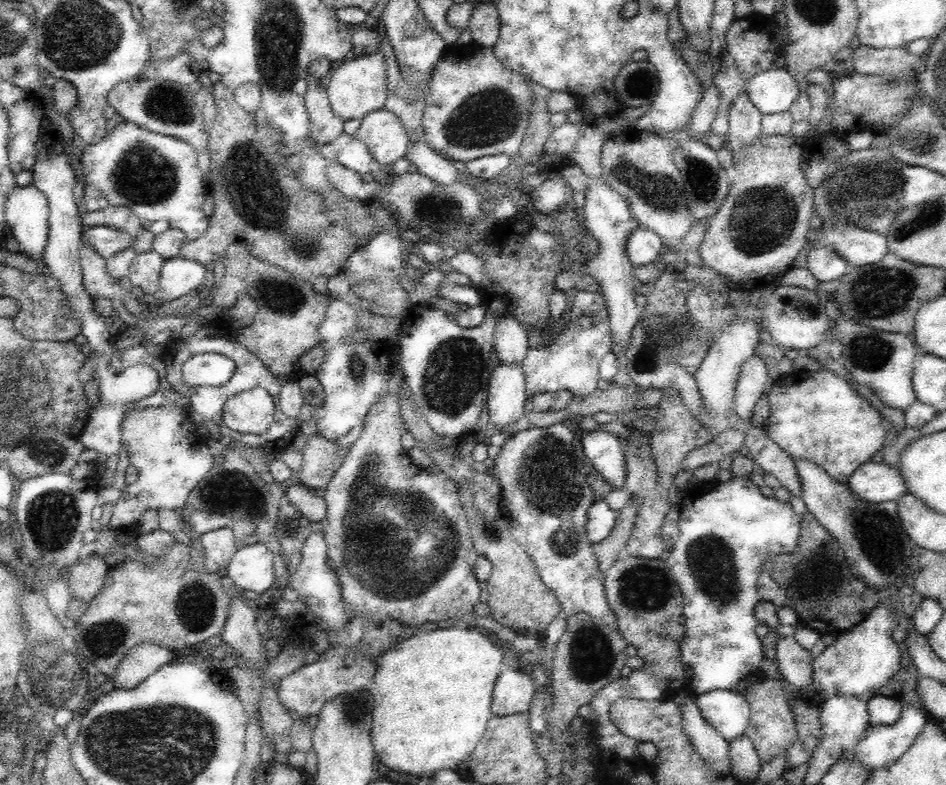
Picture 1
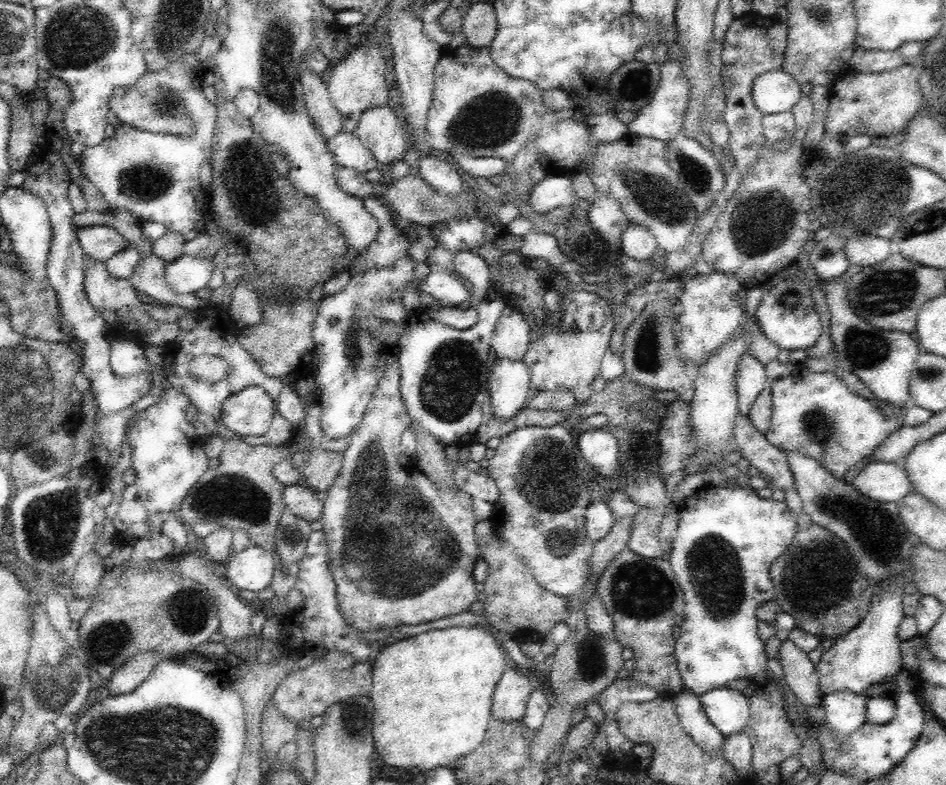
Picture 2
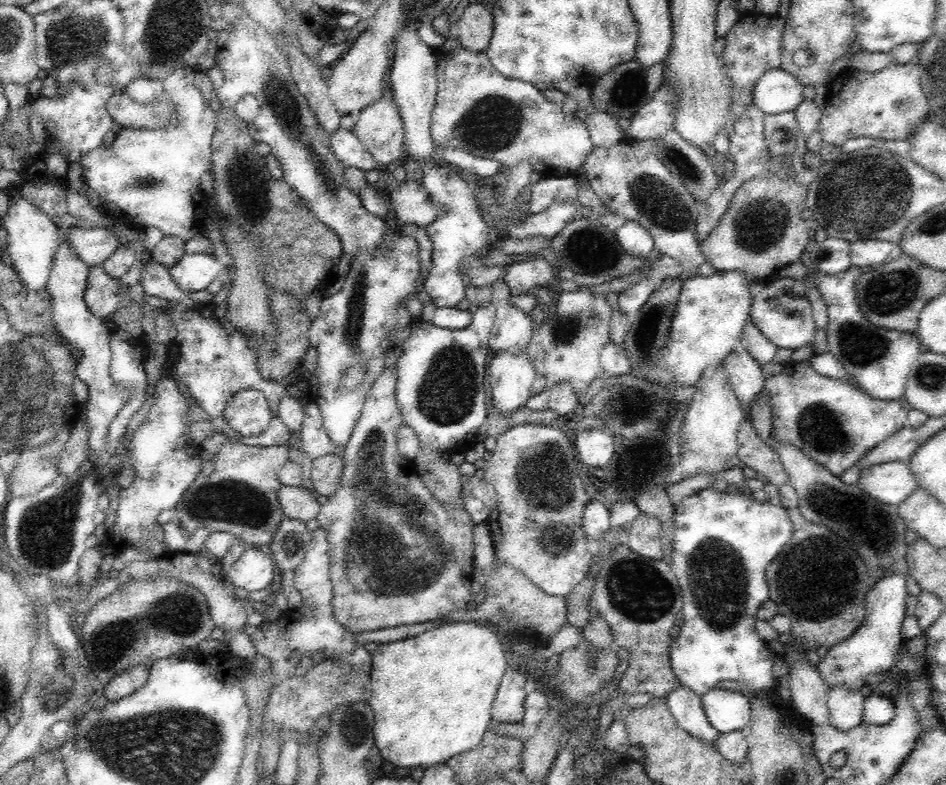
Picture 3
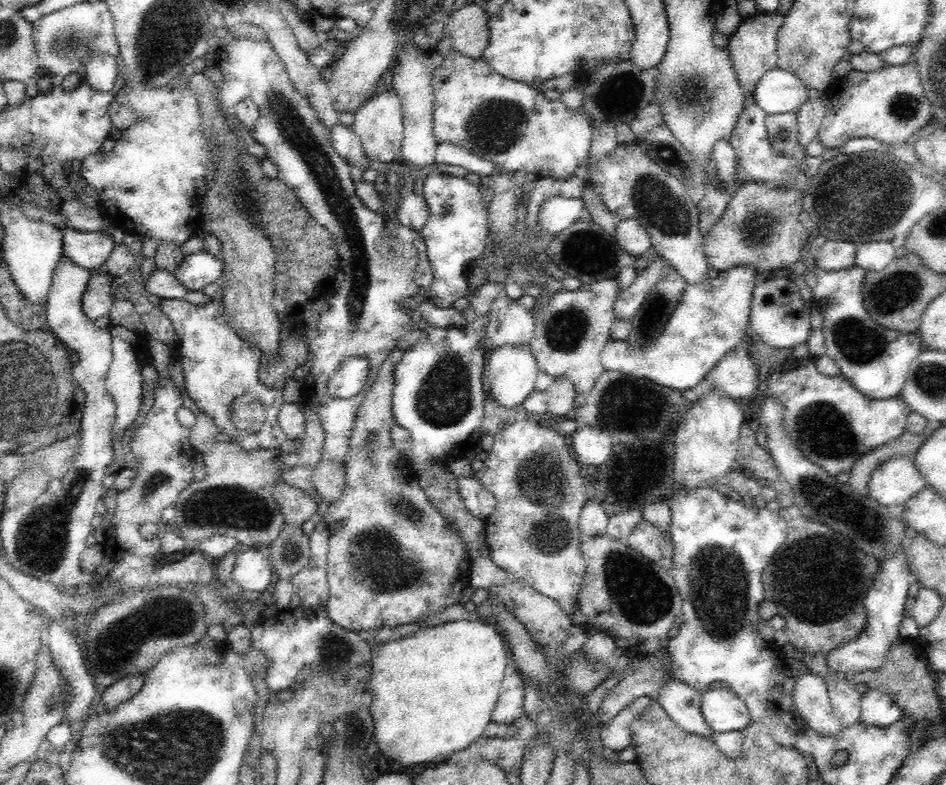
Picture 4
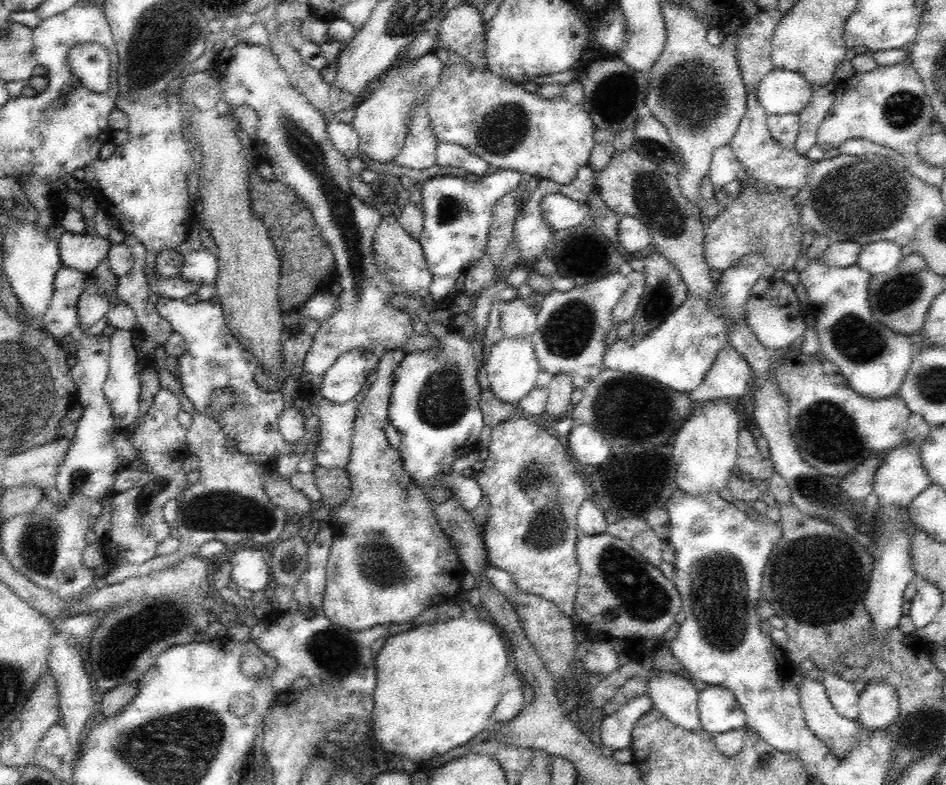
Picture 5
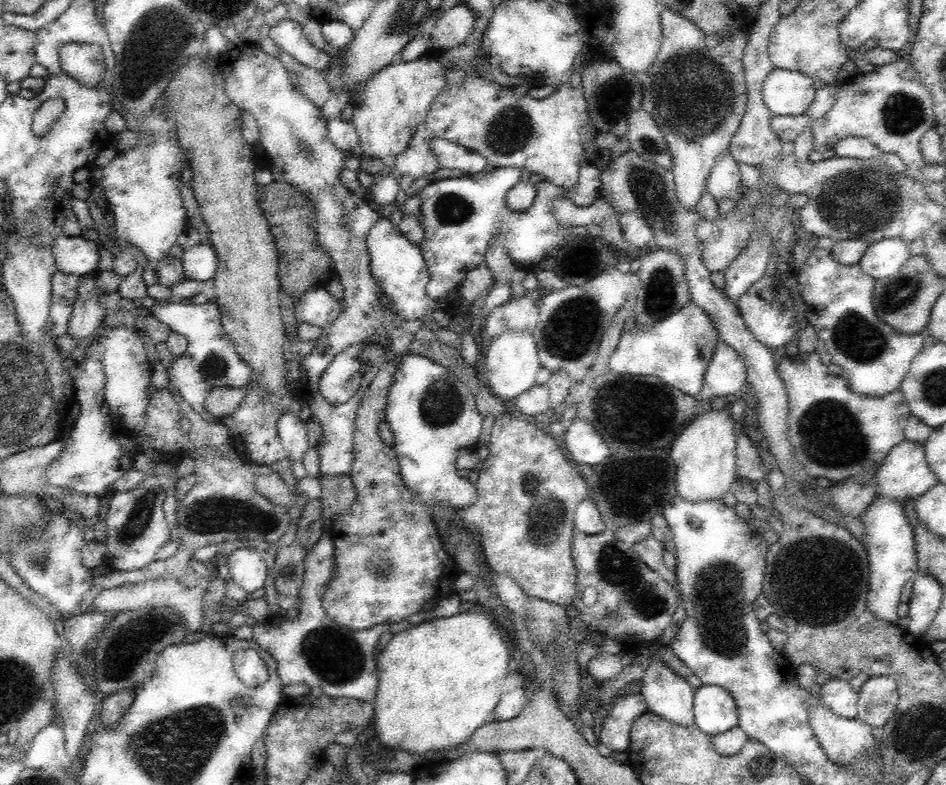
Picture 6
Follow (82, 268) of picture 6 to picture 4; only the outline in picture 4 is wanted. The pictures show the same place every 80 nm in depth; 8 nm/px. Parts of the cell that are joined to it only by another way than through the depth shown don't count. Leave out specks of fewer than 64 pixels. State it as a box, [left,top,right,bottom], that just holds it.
[63,226,114,271]

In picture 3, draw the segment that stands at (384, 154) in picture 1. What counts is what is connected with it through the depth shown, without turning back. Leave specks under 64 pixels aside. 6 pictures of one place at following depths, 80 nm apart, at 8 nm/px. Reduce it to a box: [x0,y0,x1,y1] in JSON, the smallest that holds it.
[353,95,405,165]

